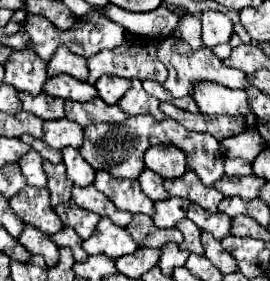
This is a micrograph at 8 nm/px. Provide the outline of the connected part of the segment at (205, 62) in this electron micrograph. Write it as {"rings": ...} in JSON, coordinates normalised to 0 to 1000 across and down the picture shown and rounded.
{"rings":[[[622,132],[615,146],[600,146],[585,160],[585,210],[622,246],[622,281],[600,295],[600,310],[622,317],[644,345],[711,338],[719,295],[741,295],[741,288],[785,288],[785,295],[807,295],[807,302],[830,302],[830,310],[852,310],[852,317],[919,317],[926,310],[919,267],[904,253],[837,238],[822,224],[822,210],[807,210],[770,167],[719,181],[696,160],[681,160],[681,146],[652,146],[644,132]]]}

